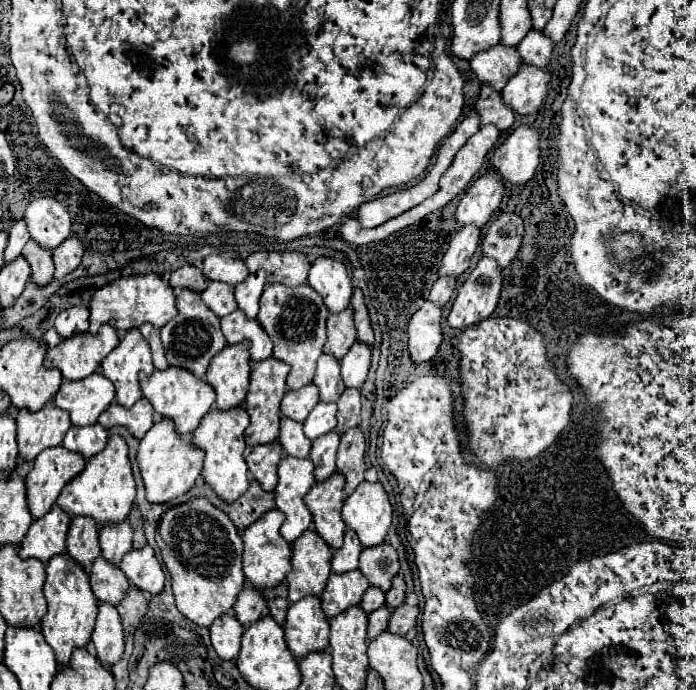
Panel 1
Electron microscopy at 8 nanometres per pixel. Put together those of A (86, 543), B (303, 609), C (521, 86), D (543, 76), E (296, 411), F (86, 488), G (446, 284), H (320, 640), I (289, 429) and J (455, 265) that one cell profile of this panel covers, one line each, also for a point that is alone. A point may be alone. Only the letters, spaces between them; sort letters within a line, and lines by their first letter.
A
B H
C D
E
F
G
I
J

